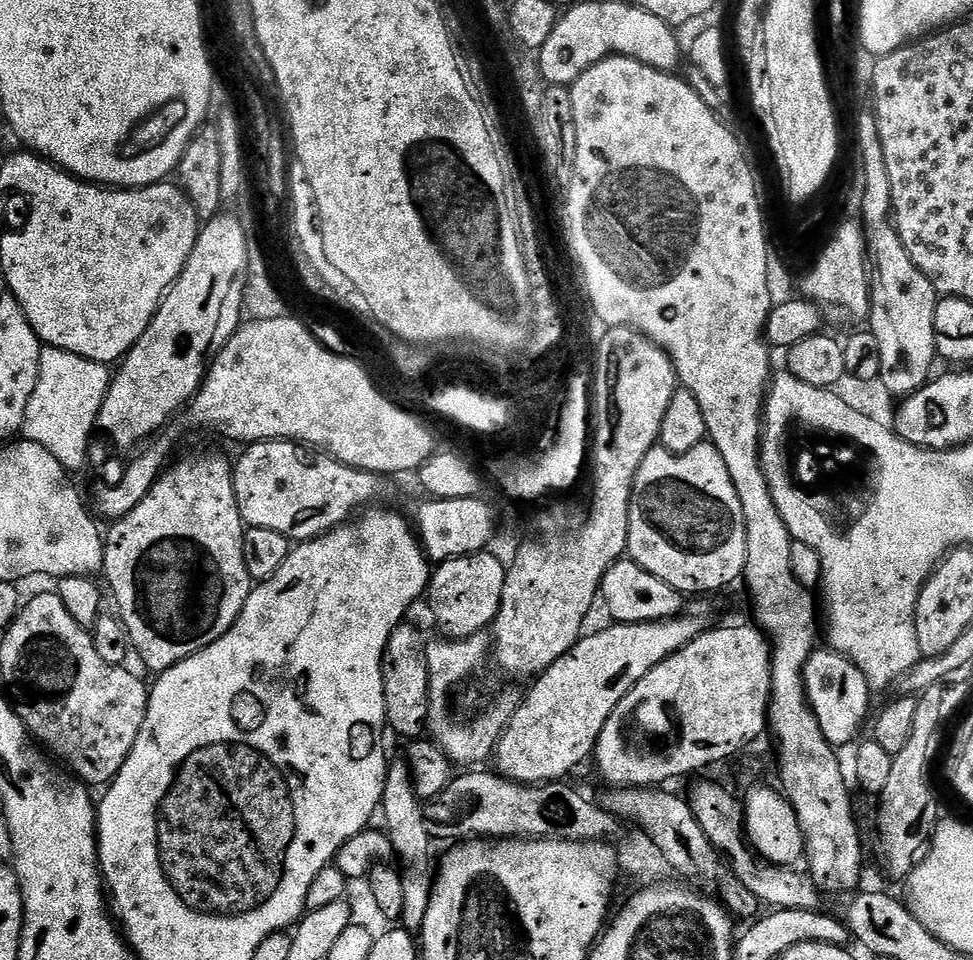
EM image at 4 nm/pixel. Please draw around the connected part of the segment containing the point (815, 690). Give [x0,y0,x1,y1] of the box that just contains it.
[804,650,870,746]

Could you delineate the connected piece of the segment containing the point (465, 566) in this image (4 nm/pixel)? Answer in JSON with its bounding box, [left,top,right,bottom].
[426,550,506,640]

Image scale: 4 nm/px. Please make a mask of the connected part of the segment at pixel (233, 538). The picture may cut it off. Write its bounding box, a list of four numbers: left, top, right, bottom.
[103,456,254,674]

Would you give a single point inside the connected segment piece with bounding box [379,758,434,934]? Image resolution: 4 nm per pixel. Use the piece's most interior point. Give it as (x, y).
(403, 813)

